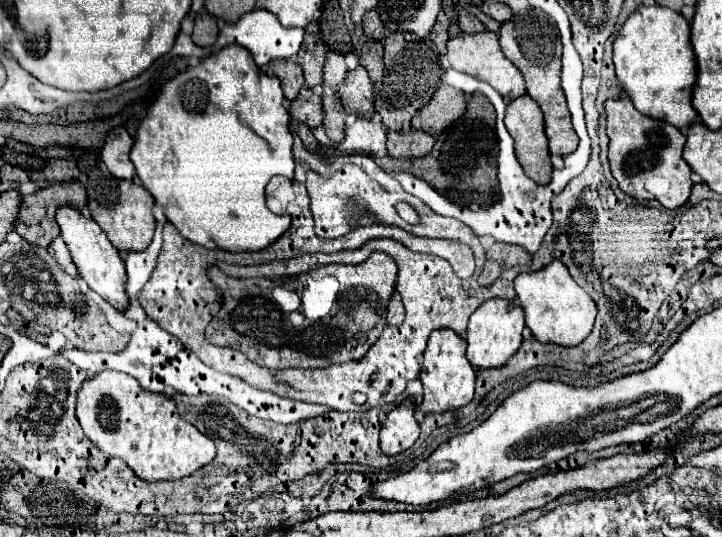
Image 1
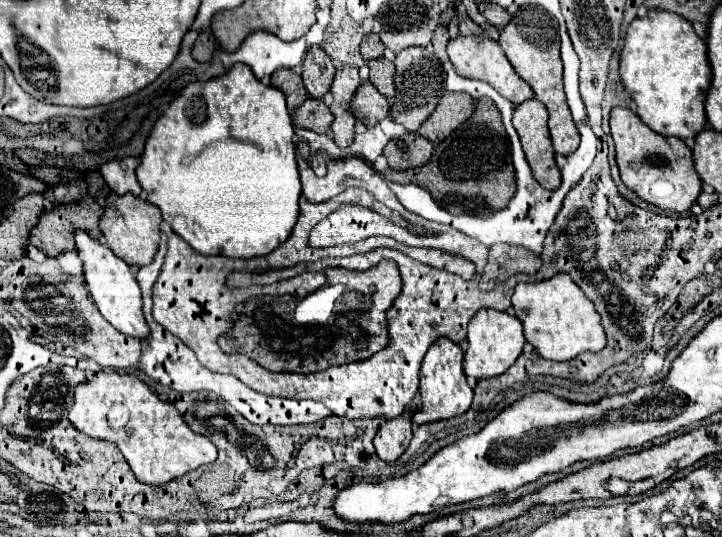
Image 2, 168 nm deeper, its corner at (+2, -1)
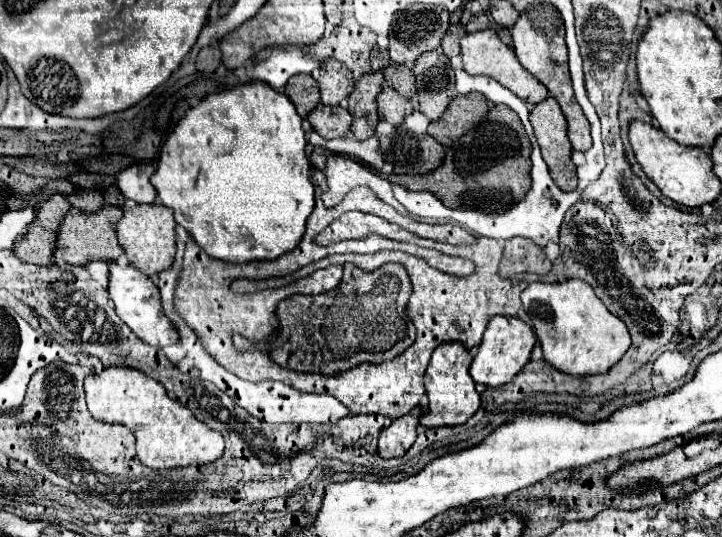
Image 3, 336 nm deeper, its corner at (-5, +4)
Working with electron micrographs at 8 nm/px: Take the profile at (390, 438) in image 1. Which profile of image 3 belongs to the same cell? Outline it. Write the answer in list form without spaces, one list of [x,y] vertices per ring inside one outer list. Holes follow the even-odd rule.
[[[403,415],[395,419],[379,437],[379,455],[383,459],[401,457],[417,439],[417,419]]]

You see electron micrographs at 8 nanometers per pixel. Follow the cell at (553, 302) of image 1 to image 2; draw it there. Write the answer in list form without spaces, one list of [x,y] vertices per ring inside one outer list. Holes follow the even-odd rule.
[[[556,274],[554,278],[536,284],[520,282],[512,296],[512,308],[516,318],[524,324],[526,340],[546,360],[568,362],[582,352],[600,352],[606,346],[600,314],[570,276]]]

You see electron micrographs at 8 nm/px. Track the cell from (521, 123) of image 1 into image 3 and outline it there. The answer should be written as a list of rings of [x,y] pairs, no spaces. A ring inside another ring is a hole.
[[[553,97],[543,99],[531,109],[531,125],[541,147],[541,155],[549,167],[555,185],[563,191],[577,187],[575,165],[571,161],[571,143],[567,139],[567,121]]]

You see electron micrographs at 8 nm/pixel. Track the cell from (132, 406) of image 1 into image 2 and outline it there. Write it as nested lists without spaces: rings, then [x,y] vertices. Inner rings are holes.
[[[102,370],[92,380],[78,384],[74,398],[76,402],[70,410],[74,428],[92,438],[114,442],[134,476],[144,484],[166,484],[216,460],[216,446],[206,436],[192,432],[180,412],[170,402],[160,400],[136,376]]]

